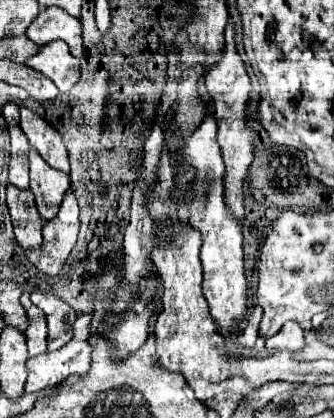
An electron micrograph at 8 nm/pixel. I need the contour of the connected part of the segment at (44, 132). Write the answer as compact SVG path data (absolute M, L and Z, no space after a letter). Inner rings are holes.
M21 106L21 130L29 138L29 144L37 148L37 152L49 166L61 172L69 172L67 148L61 140L61 134L53 128L47 118L27 106Z

